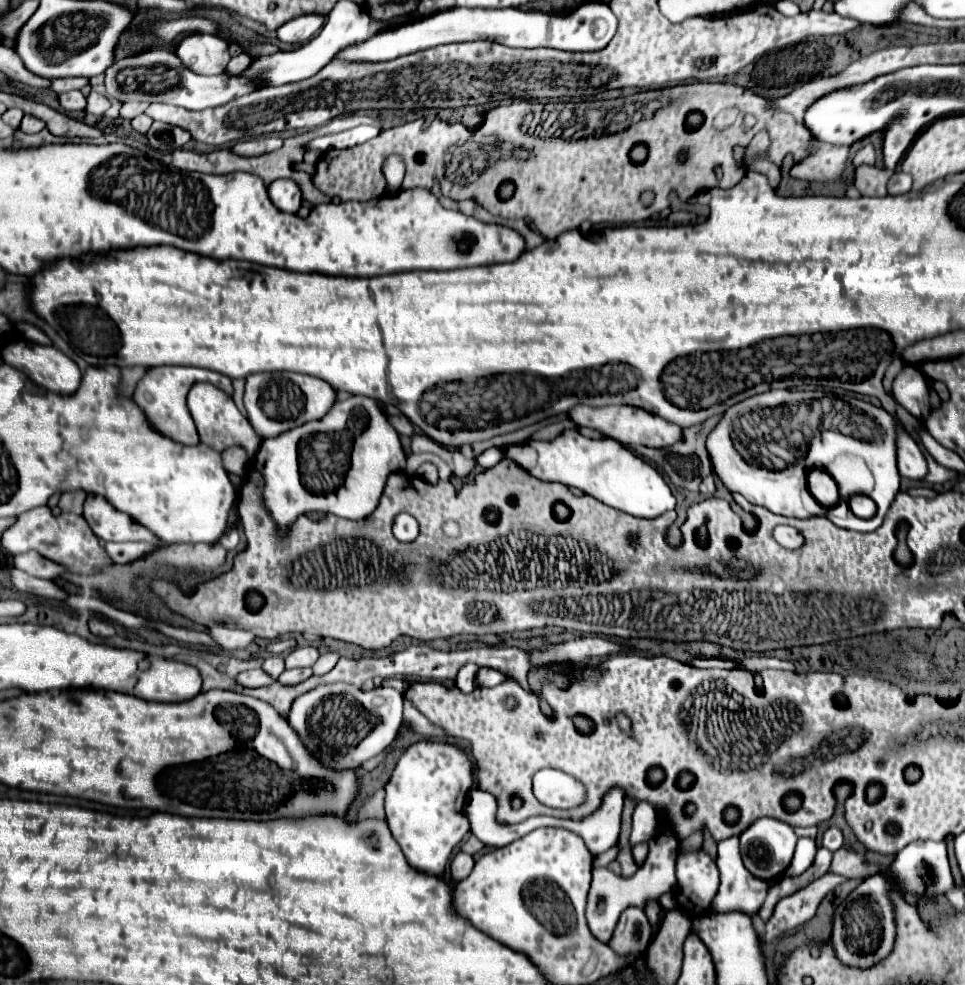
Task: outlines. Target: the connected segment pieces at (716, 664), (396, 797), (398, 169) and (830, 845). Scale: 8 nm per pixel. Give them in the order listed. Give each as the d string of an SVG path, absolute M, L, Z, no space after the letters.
M711 658L711 660L691 660L691 666L699 666L699 668L735 668L733 662L719 660L719 658Z
M421 740L409 746L399 758L385 786L385 814L391 834L415 870L443 876L453 848L469 832L469 820L463 812L471 784L469 756L457 746Z
M397 156L389 158L389 164L385 166L387 192L397 192L397 190L401 190L401 182L403 182L403 174L405 174L403 170L405 170L405 166L403 166L403 162L401 162Z
M839 828L825 830L825 834L823 834L823 846L827 850L831 850L831 852L839 850L843 846L843 834L841 834L841 830Z

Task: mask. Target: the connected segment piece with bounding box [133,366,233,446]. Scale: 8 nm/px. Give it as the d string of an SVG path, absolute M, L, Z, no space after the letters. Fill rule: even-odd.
M160 366L149 368L145 372L145 376L141 378L141 382L135 388L133 402L143 410L145 418L157 428L157 432L161 432L163 436L167 436L179 444L195 446L199 444L199 436L197 436L195 422L191 418L187 402L185 402L187 392L191 390L195 382L211 382L227 394L233 394L231 379L219 372L193 366Z

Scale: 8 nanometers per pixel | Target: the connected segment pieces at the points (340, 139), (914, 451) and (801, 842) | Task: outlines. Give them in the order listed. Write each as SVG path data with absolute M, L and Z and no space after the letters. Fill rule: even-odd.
M357 126L357 128L351 128L351 130L339 132L339 134L315 138L315 140L309 142L305 148L307 148L307 150L319 148L319 150L323 150L323 152L327 152L327 150L331 150L331 148L351 148L351 146L369 142L371 138L375 138L375 136L379 136L379 134L381 134L381 128L379 128L379 126Z
M905 432L897 438L897 464L899 474L909 480L923 480L929 472L925 454L917 446L917 442Z
M799 838L795 849L795 856L789 864L789 868L785 870L785 876L801 876L811 864L813 858L817 854L817 844L813 838Z

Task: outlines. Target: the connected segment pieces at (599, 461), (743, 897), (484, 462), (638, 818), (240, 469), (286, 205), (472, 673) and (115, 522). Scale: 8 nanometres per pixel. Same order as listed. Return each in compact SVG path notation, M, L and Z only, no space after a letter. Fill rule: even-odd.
M565 430L555 440L533 440L532 446L539 454L535 466L535 476L539 480L575 486L581 492L597 498L599 502L631 516L657 518L667 510L675 510L677 500L665 484L663 476L641 458L637 458L623 444L611 438L593 440L581 436L577 430Z
M727 838L717 844L717 866L721 874L719 892L713 900L715 912L757 912L765 900L767 882L753 878L739 856L739 838Z
M489 448L489 450L485 450L481 456L477 456L477 464L479 464L483 470L493 468L499 460L501 460L501 450L499 450L499 448Z
M648 802L636 805L632 815L632 831L630 844L634 846L643 841L649 841L656 833L656 812Z
M231 446L229 450L223 452L223 466L227 472L237 474L237 476L245 476L245 464L247 464L247 454L245 448L239 446Z
M279 178L277 182L271 182L269 198L281 212L291 212L291 214L295 214L303 202L301 188L291 178Z
M467 663L457 673L455 685L465 694L472 692L476 686L476 675L479 667L473 663Z
M87 494L83 518L91 526L97 538L105 542L149 542L153 548L165 548L151 530L131 520L125 512L119 512L99 494Z

